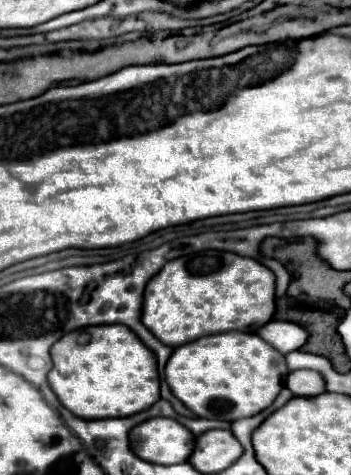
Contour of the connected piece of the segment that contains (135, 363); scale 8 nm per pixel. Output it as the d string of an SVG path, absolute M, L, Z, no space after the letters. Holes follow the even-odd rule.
M104 324L104 326L90 326L82 330L74 330L64 334L52 348L52 370L48 374L50 386L60 398L60 402L74 412L78 418L84 420L98 420L98 418L124 418L148 410L152 404L160 400L160 380L156 358L150 348L124 324ZM86 334L88 342L80 342L80 336Z

